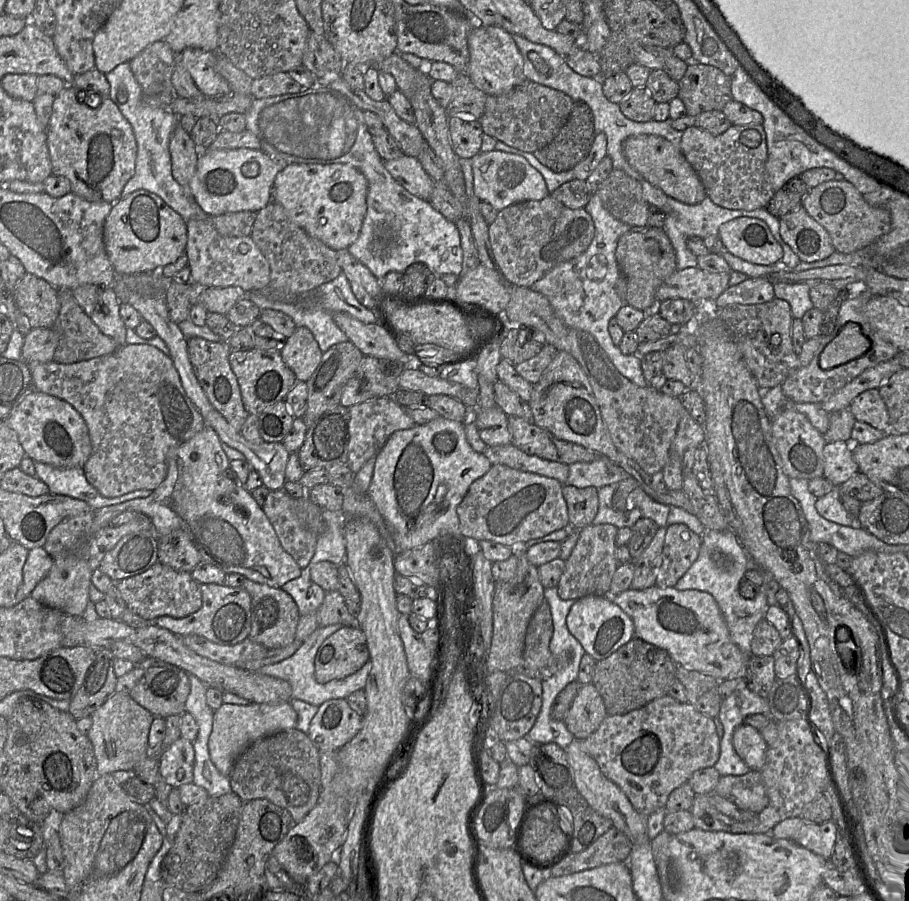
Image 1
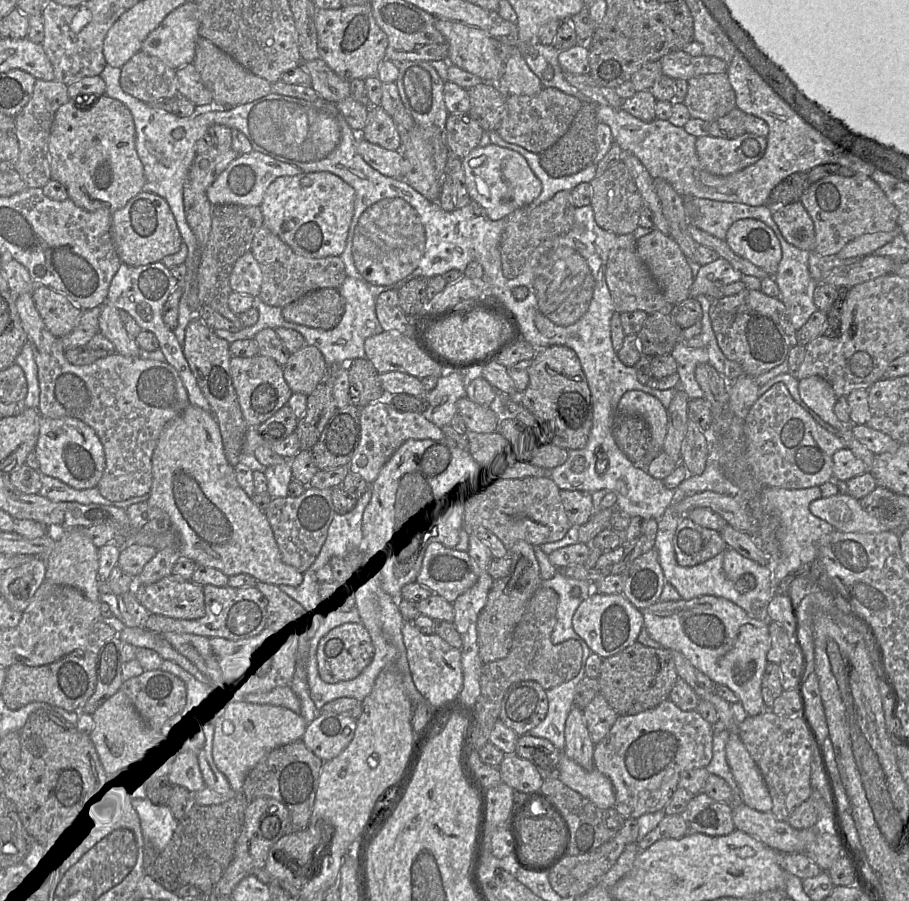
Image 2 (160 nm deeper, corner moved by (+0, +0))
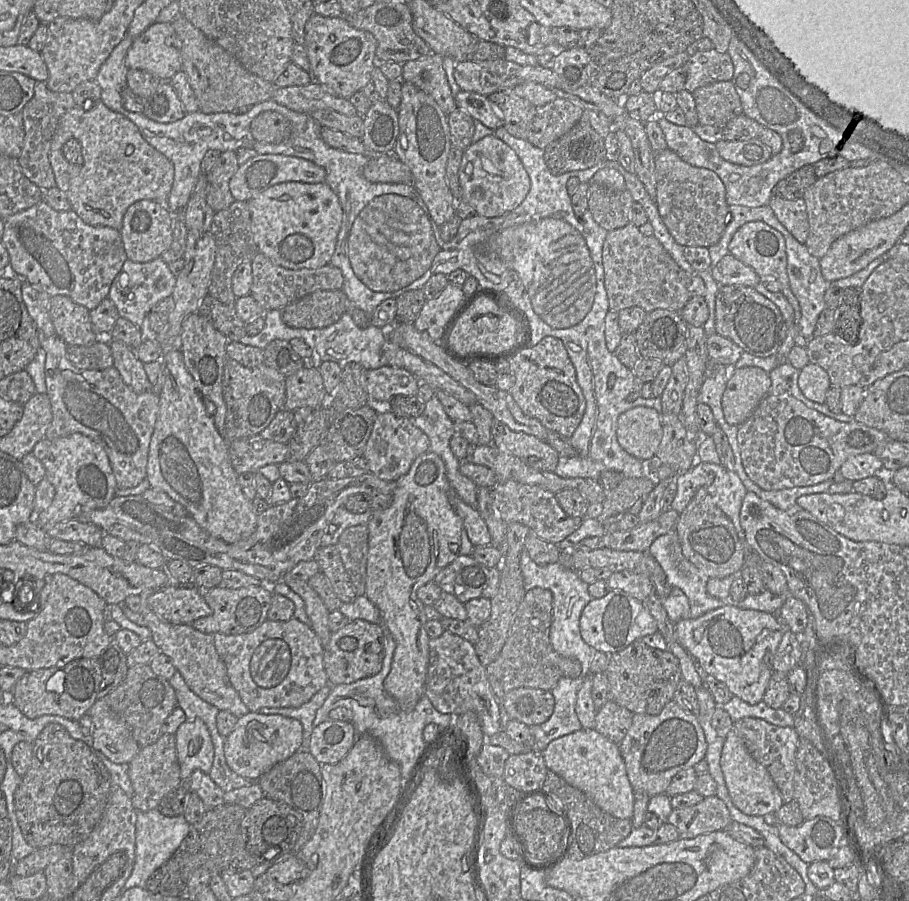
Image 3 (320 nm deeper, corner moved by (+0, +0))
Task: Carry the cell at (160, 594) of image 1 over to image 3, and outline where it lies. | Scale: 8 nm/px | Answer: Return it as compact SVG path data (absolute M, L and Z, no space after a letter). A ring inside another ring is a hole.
M172 583L156 590L148 603L163 620L173 624L190 624L212 614L202 590L194 585Z

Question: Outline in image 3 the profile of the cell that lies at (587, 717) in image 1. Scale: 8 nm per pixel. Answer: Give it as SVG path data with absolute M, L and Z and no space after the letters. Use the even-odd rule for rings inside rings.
M608 700L595 716L594 729L610 741L619 744L627 734L633 713L627 708Z

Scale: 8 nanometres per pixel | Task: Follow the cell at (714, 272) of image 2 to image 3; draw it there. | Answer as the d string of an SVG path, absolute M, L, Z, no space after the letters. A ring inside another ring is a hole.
M730 253L711 268L709 273L720 286L741 285L755 288L761 281L754 269L736 259Z

